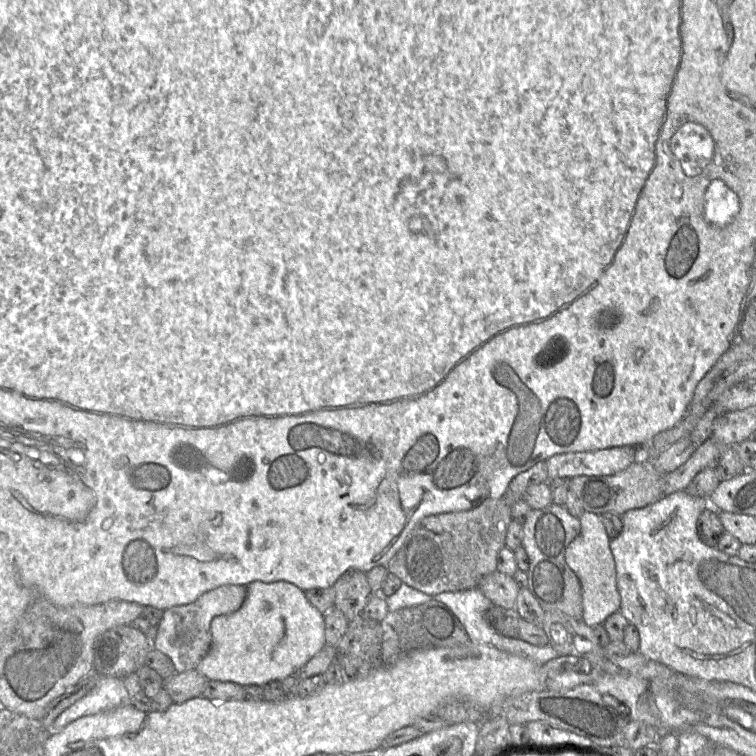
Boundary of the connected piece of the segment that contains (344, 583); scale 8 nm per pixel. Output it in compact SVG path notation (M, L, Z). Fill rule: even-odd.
M359 570L344 572L333 585L335 589L335 608L346 616L348 621L360 615L374 594L367 575Z

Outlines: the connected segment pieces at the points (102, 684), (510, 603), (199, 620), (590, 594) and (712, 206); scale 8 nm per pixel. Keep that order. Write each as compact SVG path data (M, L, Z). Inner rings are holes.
M100 676L95 686L81 699L63 711L52 724L53 732L62 730L68 724L84 716L131 705L123 679Z
M498 570L485 576L478 584L478 589L493 605L506 610L515 610L519 586L511 576Z
M227 584L203 593L189 604L176 605L163 610L163 617L157 625L157 635L152 641L152 648L167 655L178 673L195 669L211 647L212 619L237 611L243 604L246 594L245 585Z
M584 512L580 517L580 534L568 545L565 561L578 577L582 589L583 621L589 627L603 624L607 617L620 609L616 567L610 550L610 540L599 515Z
M720 179L714 180L706 190L704 209L711 223L725 226L739 213L740 199L725 182Z

